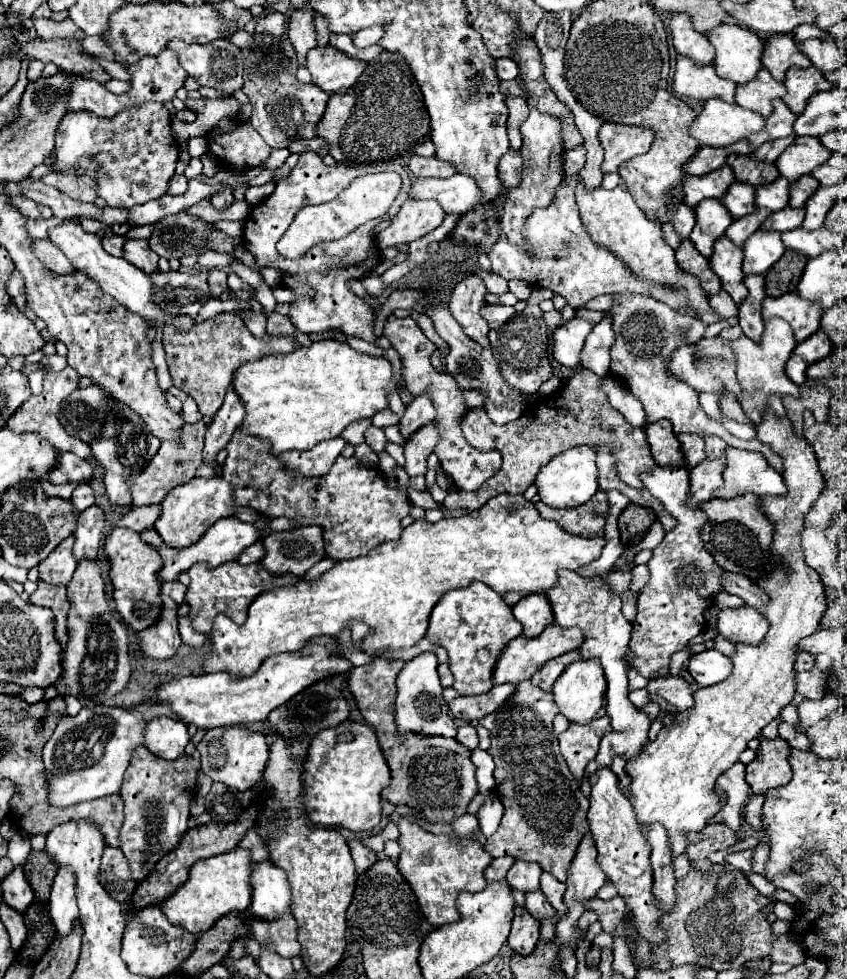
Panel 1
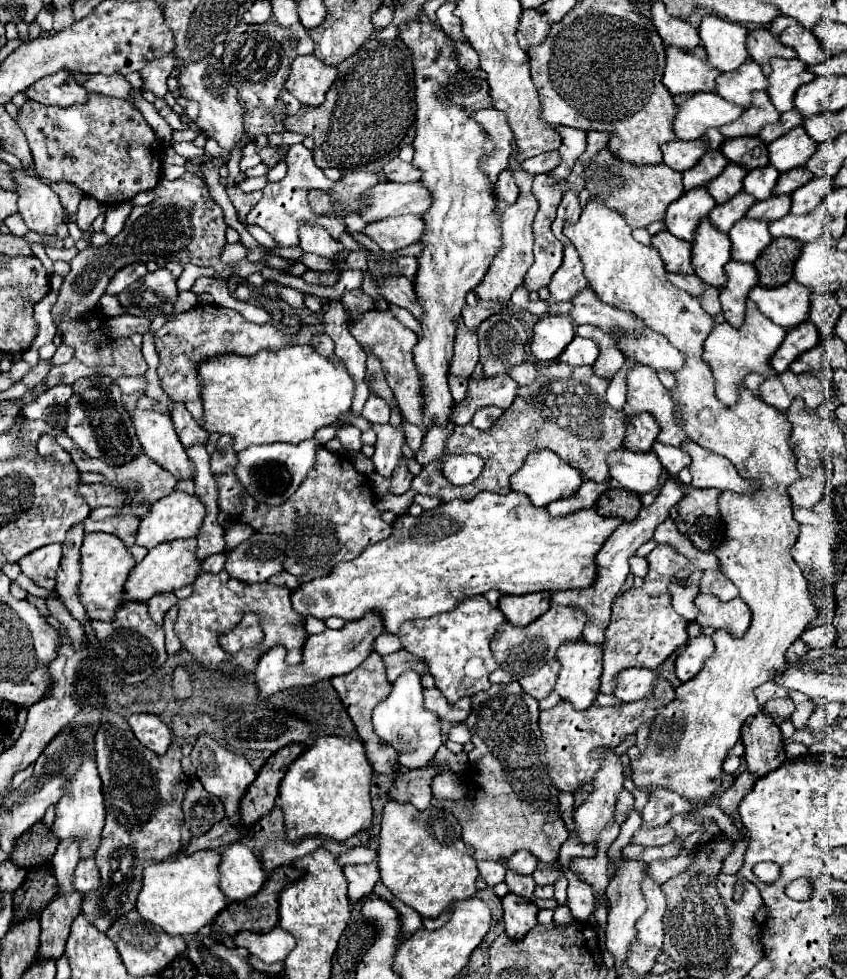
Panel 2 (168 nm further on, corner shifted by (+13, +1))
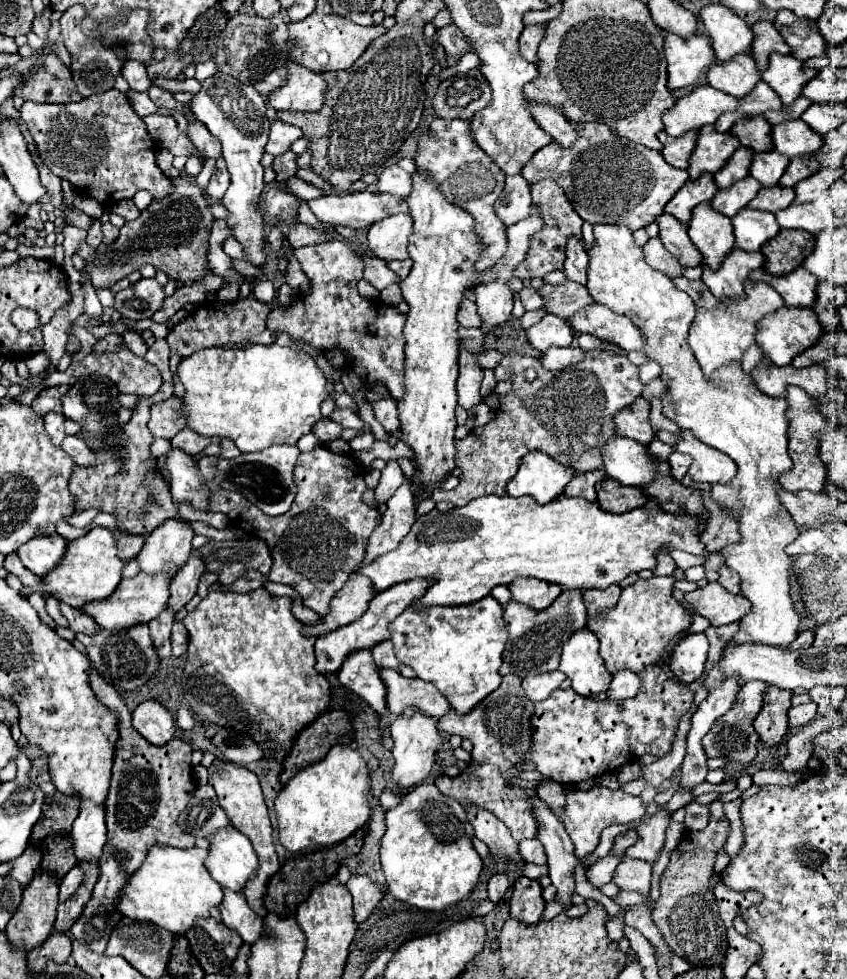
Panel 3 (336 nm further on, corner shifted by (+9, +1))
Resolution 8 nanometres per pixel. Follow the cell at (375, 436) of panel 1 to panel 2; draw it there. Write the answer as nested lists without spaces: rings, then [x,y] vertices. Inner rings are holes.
[[[341,425],[337,429],[335,437],[339,439],[339,443],[343,445],[343,449],[347,453],[357,453],[363,447],[363,443],[361,443],[361,431],[357,427],[353,427],[353,425]]]

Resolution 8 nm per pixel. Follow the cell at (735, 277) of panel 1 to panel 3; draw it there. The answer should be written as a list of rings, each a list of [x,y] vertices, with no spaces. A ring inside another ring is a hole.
[[[701,203],[695,207],[693,211],[693,219],[689,221],[689,237],[693,241],[693,245],[701,251],[703,255],[703,265],[707,265],[709,269],[719,269],[723,257],[733,251],[735,247],[735,235],[733,235],[733,225],[731,219],[713,211],[709,207],[709,203]]]

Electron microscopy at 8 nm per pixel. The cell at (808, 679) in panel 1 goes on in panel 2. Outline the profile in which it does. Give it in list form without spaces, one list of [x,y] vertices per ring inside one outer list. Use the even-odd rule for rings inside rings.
[[[767,681],[767,683],[763,683],[761,687],[757,687],[755,695],[757,695],[759,705],[763,705],[763,703],[767,703],[769,699],[775,699],[775,697],[789,697],[789,691],[787,691],[785,687],[781,687],[781,685],[773,683],[773,681]]]

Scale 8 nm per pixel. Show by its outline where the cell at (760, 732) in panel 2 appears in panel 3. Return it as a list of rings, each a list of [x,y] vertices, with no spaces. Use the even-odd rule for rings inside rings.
[[[769,687],[765,693],[765,701],[761,711],[753,721],[753,729],[757,731],[761,743],[765,747],[775,747],[787,735],[787,711],[791,707],[791,693],[779,687]]]

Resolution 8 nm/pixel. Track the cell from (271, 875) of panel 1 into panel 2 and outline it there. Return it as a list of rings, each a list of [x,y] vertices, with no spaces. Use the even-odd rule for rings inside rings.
[[[239,841],[223,849],[219,875],[219,887],[231,901],[245,901],[253,897],[267,879],[259,859]]]

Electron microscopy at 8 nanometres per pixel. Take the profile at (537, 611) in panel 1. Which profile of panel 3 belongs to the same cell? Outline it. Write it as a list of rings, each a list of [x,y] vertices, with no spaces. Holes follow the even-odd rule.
[[[515,579],[509,585],[509,591],[513,593],[513,601],[523,603],[535,611],[543,611],[561,595],[561,587],[541,579]]]

